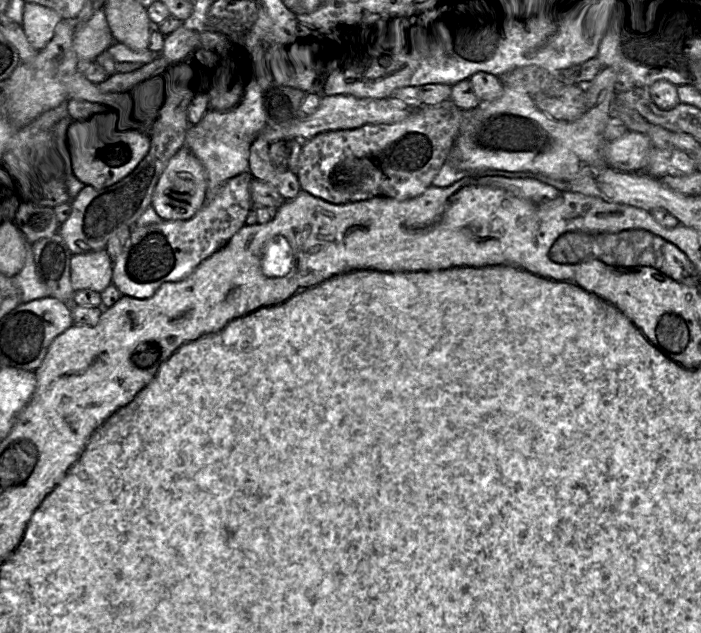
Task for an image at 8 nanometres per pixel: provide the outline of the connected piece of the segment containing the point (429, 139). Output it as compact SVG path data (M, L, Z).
M449 98L433 106L420 106L399 122L319 133L302 141L296 174L300 187L332 204L376 196L415 198L432 185L446 162L460 131L463 111Z

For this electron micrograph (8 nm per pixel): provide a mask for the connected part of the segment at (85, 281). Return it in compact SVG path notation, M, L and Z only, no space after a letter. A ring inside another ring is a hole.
M105 249L73 254L70 261L71 285L75 291L91 289L101 292L112 283L113 261Z

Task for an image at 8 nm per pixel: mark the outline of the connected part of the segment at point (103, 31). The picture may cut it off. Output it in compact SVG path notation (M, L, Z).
M103 9L79 26L73 36L73 49L78 63L94 62L95 58L115 42Z

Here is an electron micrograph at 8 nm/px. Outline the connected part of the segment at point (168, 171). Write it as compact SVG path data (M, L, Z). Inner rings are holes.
M181 147L168 161L156 183L151 206L163 220L187 220L193 217L207 197L207 173L200 160Z

